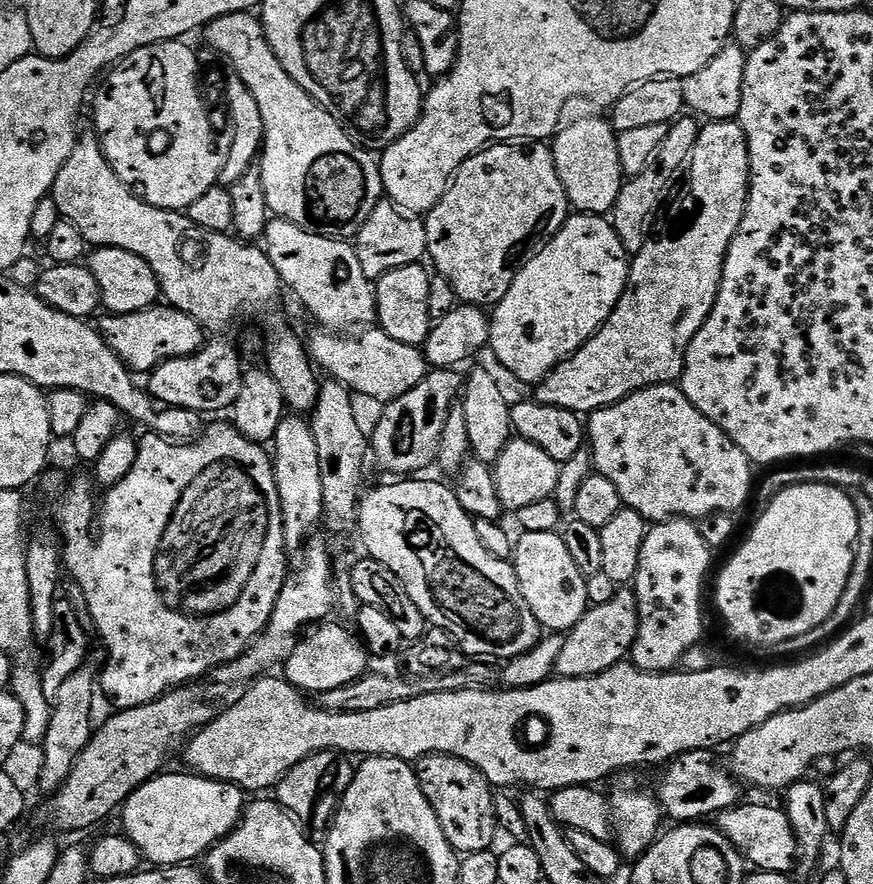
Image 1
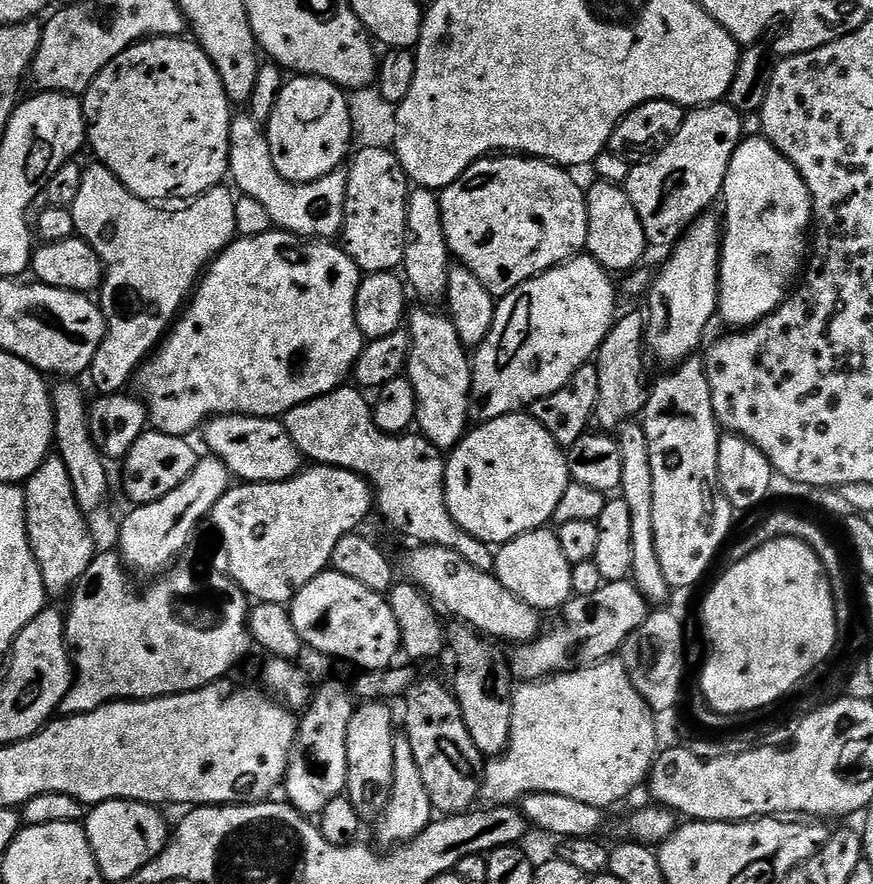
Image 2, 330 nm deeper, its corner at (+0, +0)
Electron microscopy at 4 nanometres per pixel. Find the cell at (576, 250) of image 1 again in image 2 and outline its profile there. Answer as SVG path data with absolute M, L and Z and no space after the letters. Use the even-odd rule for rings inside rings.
M581 254L499 297L494 326L475 349L472 360L473 421L493 420L527 409L554 390L562 390L572 375L595 357L618 316L618 288L611 279L608 269L593 256Z

